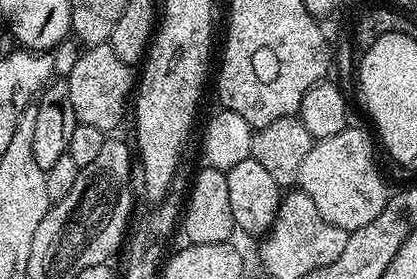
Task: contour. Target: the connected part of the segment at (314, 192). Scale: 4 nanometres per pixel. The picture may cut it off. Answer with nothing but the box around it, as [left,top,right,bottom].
[297,124,387,232]

